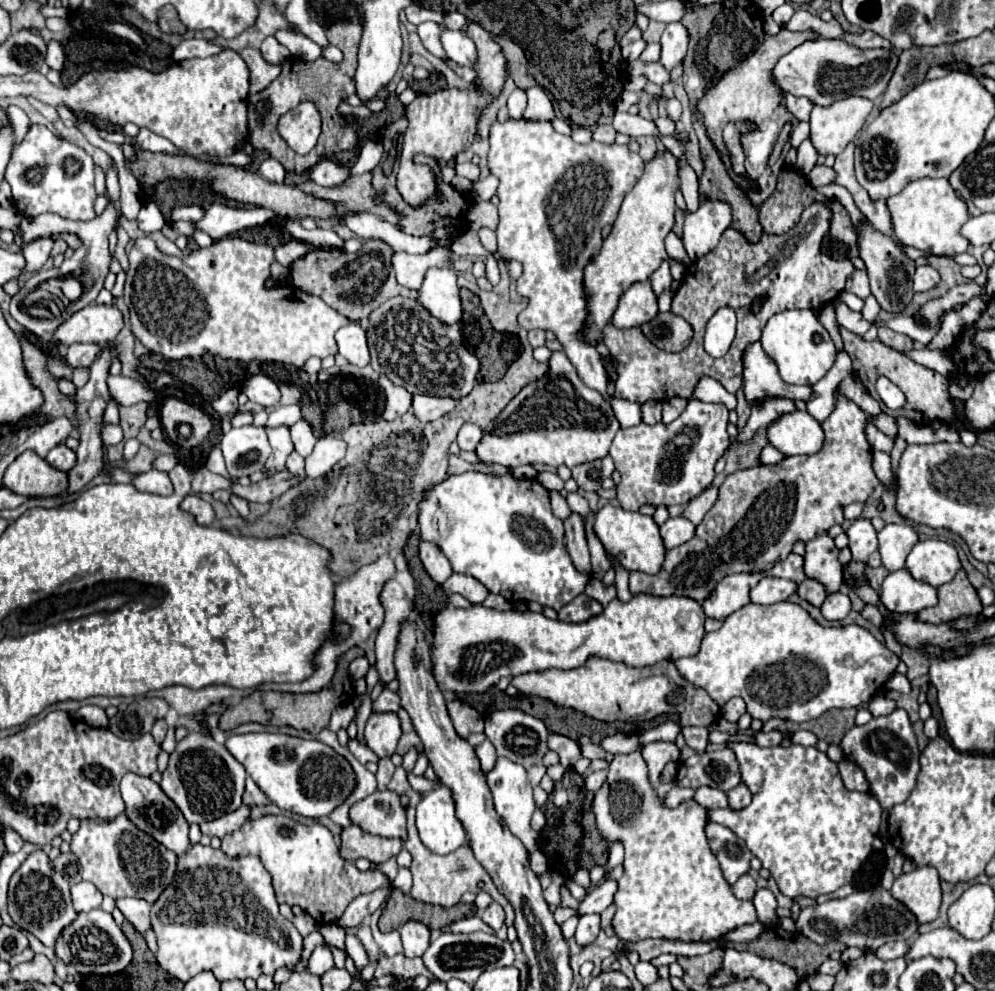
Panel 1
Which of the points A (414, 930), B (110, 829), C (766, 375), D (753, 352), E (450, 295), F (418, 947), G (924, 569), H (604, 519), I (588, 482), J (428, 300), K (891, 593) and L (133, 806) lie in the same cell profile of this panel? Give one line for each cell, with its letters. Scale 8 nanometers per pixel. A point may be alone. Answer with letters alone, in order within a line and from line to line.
A F
B
C D
E J
G
H
I
K
L

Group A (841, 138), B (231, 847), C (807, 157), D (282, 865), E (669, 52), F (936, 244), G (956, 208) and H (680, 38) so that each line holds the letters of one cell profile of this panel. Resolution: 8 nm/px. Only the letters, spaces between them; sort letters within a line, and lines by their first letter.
A
B D
C
E H
F G

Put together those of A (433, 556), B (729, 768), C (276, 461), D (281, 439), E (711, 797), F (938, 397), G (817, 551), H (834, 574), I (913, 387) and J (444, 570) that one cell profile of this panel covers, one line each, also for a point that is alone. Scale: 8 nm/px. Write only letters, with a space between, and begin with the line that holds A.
A J
B
C D
E
F I
G H

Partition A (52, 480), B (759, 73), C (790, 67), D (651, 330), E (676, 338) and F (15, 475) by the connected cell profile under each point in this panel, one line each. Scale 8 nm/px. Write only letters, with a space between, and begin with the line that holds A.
A F
B
C
D E

